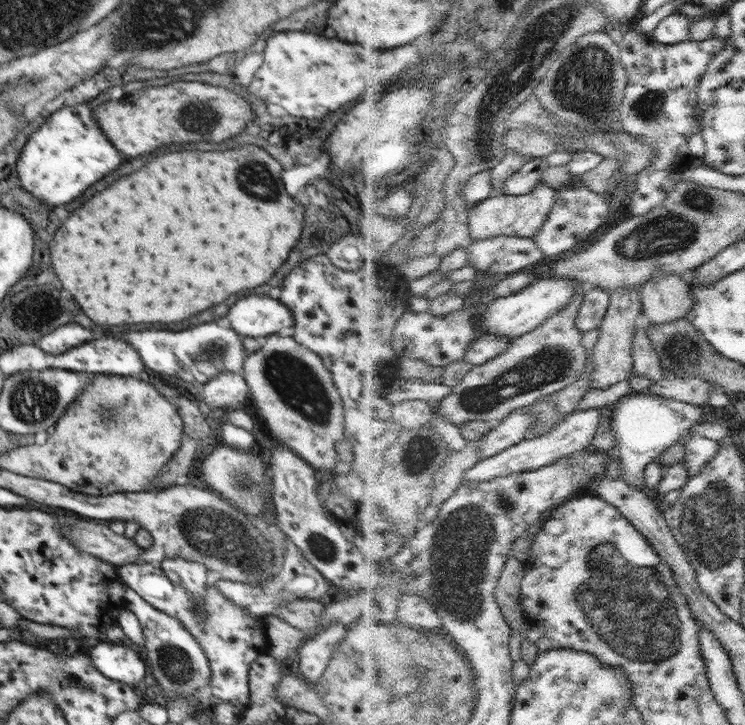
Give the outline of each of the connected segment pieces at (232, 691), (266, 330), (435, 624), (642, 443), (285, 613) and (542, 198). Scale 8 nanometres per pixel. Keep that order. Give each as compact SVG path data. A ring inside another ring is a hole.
M150 563L124 564L118 567L127 586L156 610L177 618L200 643L209 659L211 677L209 694L245 708L249 702L249 670L256 657L268 654L268 634L264 617L252 616L247 610L228 601L218 589L206 586L203 600L192 597L180 584L172 582L166 573Z
M248 296L238 300L230 308L228 320L240 336L259 340L295 325L292 311L282 301L270 296Z
M413 594L404 595L400 600L399 622L418 625L426 629L443 627L443 620L438 609L431 602Z
M649 392L626 395L613 406L613 429L620 450L622 476L636 489L643 489L647 485L646 472L652 462L659 460L672 446L683 442L684 438L691 434L694 426L706 422L708 414L714 412L714 406L709 403L697 405Z
M300 598L294 602L288 601L278 607L273 614L278 618L286 619L290 626L295 626L298 630L314 636L316 632L313 630L322 618L324 608L321 600Z
M540 181L538 188L530 194L520 196L496 194L469 209L469 221L474 240L486 240L499 236L521 236L534 238L544 228L557 201L559 191L546 181Z

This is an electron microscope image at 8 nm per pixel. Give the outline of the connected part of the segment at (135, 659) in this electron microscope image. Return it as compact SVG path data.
M103 641L91 648L91 661L106 678L113 681L122 682L124 684L137 685L144 678L144 670L146 670L146 661L140 657L140 653L135 651L135 647L130 643L116 644L111 641Z

